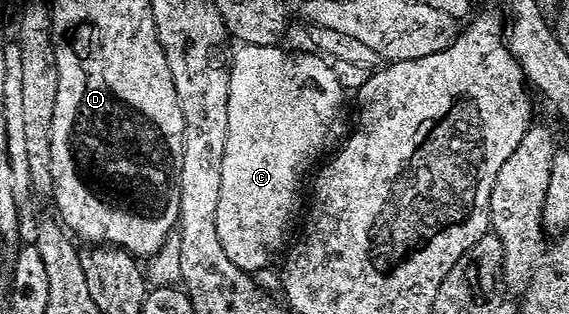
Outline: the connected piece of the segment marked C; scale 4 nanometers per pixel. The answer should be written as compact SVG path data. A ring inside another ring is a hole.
M243 44L231 55L229 132L225 136L225 156L221 156L221 192L217 196L215 223L217 240L221 240L225 256L229 256L237 268L248 272L266 268L267 250L284 249L283 241L295 222L299 201L305 198L303 177L310 175L320 159L344 141L348 129L347 106L343 103L345 91L337 80L334 65L318 53L294 54L283 48L279 44Z

